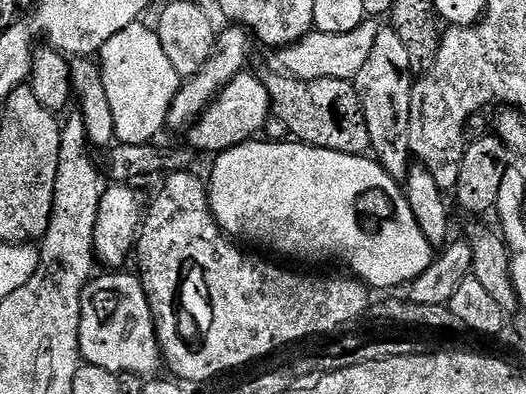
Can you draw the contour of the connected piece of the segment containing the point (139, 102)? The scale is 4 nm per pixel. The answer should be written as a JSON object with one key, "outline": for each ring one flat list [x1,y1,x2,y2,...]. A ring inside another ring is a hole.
{"outline":[[136,22,125,26,97,53,97,63,103,74,105,82,105,94,109,94,109,110,113,112,113,126,115,138,121,144,150,144,156,138,159,131,167,128,167,115,171,109,171,103,179,93,181,78,177,70,173,70,169,63,169,57,161,47,161,38,154,27,146,28,143,22]]}

